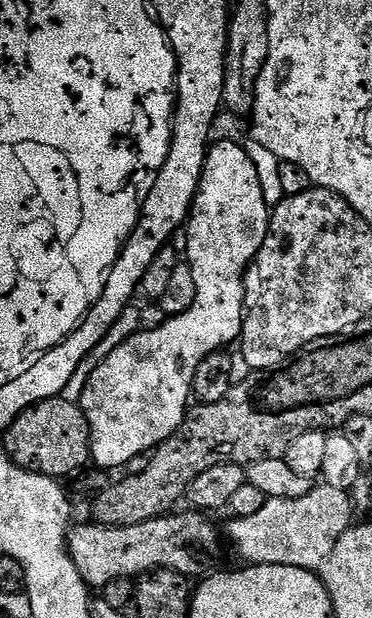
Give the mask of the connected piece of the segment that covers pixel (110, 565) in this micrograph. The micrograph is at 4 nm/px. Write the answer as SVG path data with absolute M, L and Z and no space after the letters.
M198 510L179 511L120 528L98 522L79 524L76 528L74 525L67 538L67 548L88 589L102 590L109 582L138 578L157 568L168 568L188 578L202 577L203 564L217 559L223 552L221 528L211 521L214 519L210 515Z

